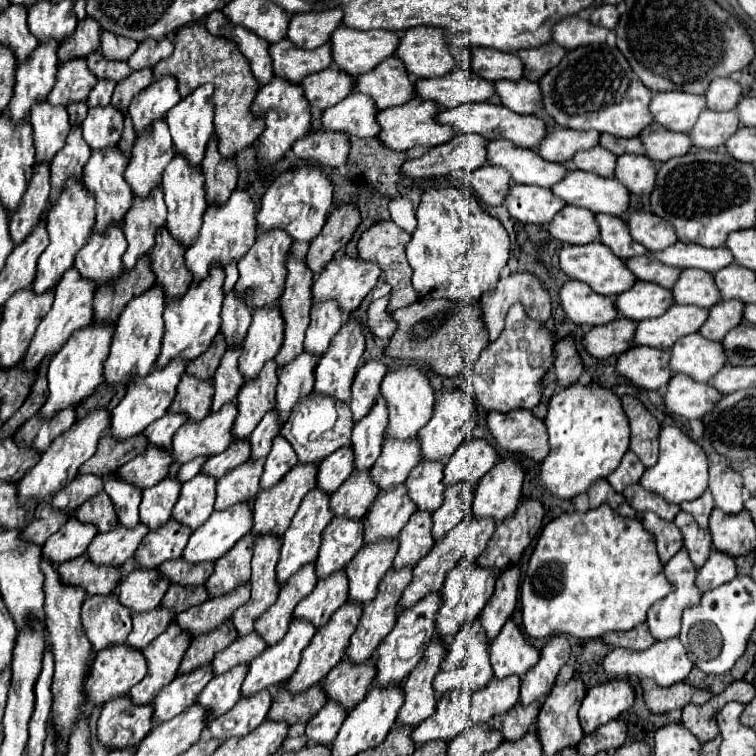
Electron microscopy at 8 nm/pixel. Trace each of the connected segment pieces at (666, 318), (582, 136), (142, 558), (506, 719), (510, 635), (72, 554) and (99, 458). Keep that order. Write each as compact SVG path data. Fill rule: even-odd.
M672 305L662 317L638 323L632 345L670 349L680 337L696 333L706 321L708 311L694 305Z
M558 129L556 133L548 133L540 145L536 147L536 153L554 163L564 163L574 157L578 151L592 149L598 145L598 131L574 131L574 129Z
M170 519L158 531L146 533L134 557L136 565L142 569L156 569L170 559L180 559L190 535L192 531L188 527L182 527Z
M538 701L530 703L528 707L516 705L510 713L494 717L492 723L494 723L494 729L502 733L504 741L518 741L530 731L530 727L534 727L538 711L540 711Z
M512 619L489 646L490 663L496 679L506 679L510 675L524 677L526 671L538 663L538 651L524 639Z
M70 517L68 523L62 525L60 531L54 533L42 545L42 555L52 565L60 565L60 563L78 559L86 553L94 535L96 535L96 529L92 525L84 525L78 519Z
M106 435L100 439L98 451L94 453L94 457L90 457L80 467L80 473L82 475L92 473L92 475L104 477L108 473L114 473L118 467L122 467L124 463L128 463L136 455L140 455L144 449L146 449L146 437L144 435L136 435L134 439L128 439L124 443L118 443L110 435Z

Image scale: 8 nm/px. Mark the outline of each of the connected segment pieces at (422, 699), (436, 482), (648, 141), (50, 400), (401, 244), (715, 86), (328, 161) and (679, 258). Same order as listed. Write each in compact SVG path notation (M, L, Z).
M432 639L428 643L422 663L418 663L418 667L402 683L404 703L400 707L396 725L418 727L418 723L422 723L426 717L434 713L436 697L434 697L432 681L434 681L434 675L438 673L444 653L446 653L446 647L442 647L438 639Z
M420 461L418 467L406 479L406 489L410 501L416 505L416 511L434 513L444 499L444 463Z
M654 123L650 127L646 127L638 135L638 139L646 147L646 157L650 157L652 161L658 161L658 163L664 163L678 155L686 155L688 149L692 147L686 133L672 133Z
M92 323L86 329L74 333L74 337L70 337L70 341L62 347L62 351L54 355L48 367L48 397L38 411L42 421L54 419L56 413L68 407L78 407L84 399L88 399L96 391L96 387L102 381L102 363L108 355L112 333L114 333L112 325L94 327Z
M392 221L376 223L368 231L364 231L360 241L358 241L358 257L362 261L376 263L382 269L382 273L384 273L384 281L392 287L390 303L388 303L388 311L390 313L394 309L408 307L408 305L412 305L418 299L418 295L416 295L416 291L412 287L412 281L410 281L412 279L412 267L406 261L406 245L408 243L410 243L410 235L404 229L400 229L396 223L392 223Z
M714 79L704 97L710 111L732 111L740 99L740 85L732 79Z
M310 131L292 147L294 155L302 161L316 161L324 167L342 167L348 161L350 141L348 135L332 131Z
M676 241L674 245L662 251L650 253L650 257L670 267L678 267L678 269L694 267L694 269L702 269L708 273L716 273L722 267L732 263L732 253L726 251L726 247L706 249L696 243L680 243L680 241Z

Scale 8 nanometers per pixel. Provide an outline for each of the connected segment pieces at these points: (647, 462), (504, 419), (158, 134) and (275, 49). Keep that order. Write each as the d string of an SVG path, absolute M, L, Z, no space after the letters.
M622 397L622 409L630 421L630 451L638 455L644 467L654 467L658 459L658 421L634 397Z
M514 409L508 413L490 411L486 427L494 441L512 455L542 461L548 455L546 425L526 409Z
M156 121L146 133L142 133L132 149L132 159L126 167L126 181L134 197L144 199L156 187L162 185L162 173L176 151L172 147L166 121Z
M282 39L268 49L272 57L272 69L276 77L282 77L290 83L298 83L310 73L328 69L332 65L330 45L316 47L312 51L294 47L288 39Z

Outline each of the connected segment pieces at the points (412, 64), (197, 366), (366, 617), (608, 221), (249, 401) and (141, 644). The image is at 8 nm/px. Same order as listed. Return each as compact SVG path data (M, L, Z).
M438 27L408 29L396 47L396 55L402 59L406 73L418 79L446 75L456 65Z
M218 333L214 343L210 345L210 351L206 351L204 355L200 355L198 359L194 359L192 363L186 365L186 373L196 377L196 379L202 379L202 381L212 379L224 353L226 353L226 343L224 343L222 333Z
M404 569L404 571L388 571L388 575L382 579L382 583L380 583L380 587L378 587L376 599L370 601L370 603L364 607L364 611L362 611L362 617L360 617L360 621L358 621L358 627L356 627L356 631L354 631L352 639L350 639L348 649L346 649L348 661L352 661L354 665L362 665L362 663L366 663L368 659L374 657L378 643L388 635L388 631L390 631L390 629L394 627L394 623L396 623L396 605L398 605L398 601L400 601L400 597L402 597L404 589L408 587L410 579L412 579L412 571L410 571L410 569Z
M600 213L600 215L596 215L596 223L600 229L600 235L598 235L600 243L604 243L622 261L648 253L648 249L644 249L640 243L632 241L626 223L620 217Z
M268 361L264 365L258 379L242 385L238 393L238 415L234 419L232 429L232 435L238 441L246 441L260 423L260 419L274 409L276 385L278 385L278 367L274 361Z
M156 607L150 613L140 613L140 615L132 615L132 631L126 639L126 645L130 645L136 651L144 651L162 631L166 631L166 627L170 625L172 615L168 609L160 609Z

